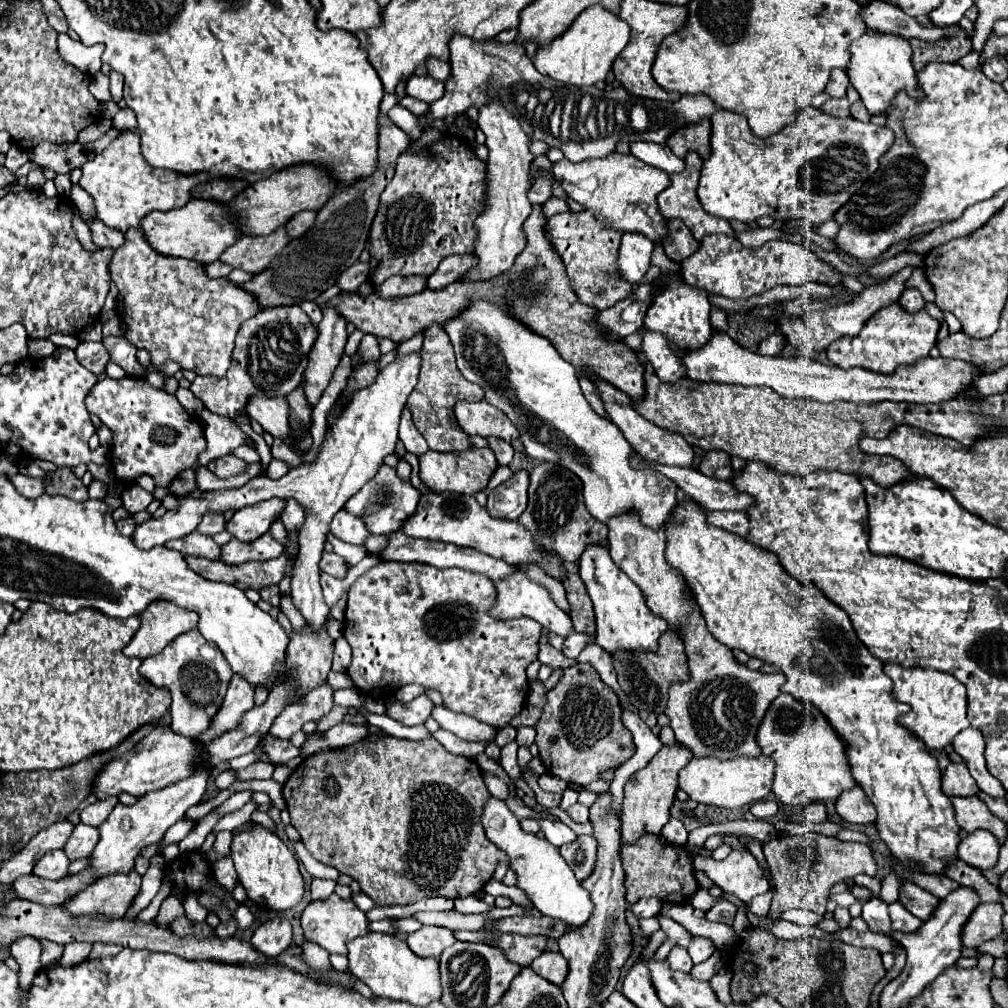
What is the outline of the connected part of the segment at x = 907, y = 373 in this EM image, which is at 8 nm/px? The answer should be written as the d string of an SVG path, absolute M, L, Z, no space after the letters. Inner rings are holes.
M715 331L711 339L685 353L679 353L681 363L687 369L687 377L693 381L717 381L717 383L735 383L735 385L767 385L783 397L809 397L815 401L853 401L853 403L881 403L881 401L909 401L909 403L943 403L957 397L967 385L973 383L977 371L957 359L943 357L925 357L915 365L901 365L891 375L879 375L861 367L841 369L835 365L823 365L815 359L805 357L763 357L753 353L739 343L735 343L727 333Z

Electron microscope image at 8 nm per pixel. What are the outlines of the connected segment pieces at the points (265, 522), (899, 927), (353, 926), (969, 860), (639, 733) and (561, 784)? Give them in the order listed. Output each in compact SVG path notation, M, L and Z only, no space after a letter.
M267 499L243 507L225 523L225 531L239 541L253 541L269 531L271 523L277 519L277 515L281 515L283 507L285 507L283 499Z
M891 903L889 905L889 915L891 915L891 927L893 931L901 931L901 933L913 933L921 927L921 919L913 917L901 903Z
M331 895L325 901L309 903L307 909L301 915L301 925L303 925L305 937L309 941L315 941L321 947L325 947L329 953L339 953L339 955L347 955L347 943L349 941L353 941L359 935L367 935L369 933L367 915L353 901L341 899L339 895Z
M975 829L973 833L969 833L967 837L961 839L959 849L957 849L957 857L961 861L965 861L967 865L973 865L981 871L987 871L987 869L993 869L997 865L999 849L1001 849L1001 845L991 835L991 831Z
M623 709L621 721L623 721L623 725L633 733L637 751L635 751L635 755L633 755L625 765L621 765L621 767L617 769L617 773L615 773L613 781L611 781L611 787L609 787L611 793L615 795L613 807L615 807L617 811L621 811L623 785L627 783L627 779L629 779L635 771L643 769L643 767L653 759L653 755L657 753L657 749L663 745L663 743L659 741L659 737L655 737L655 735L651 733L651 729L647 727L647 723L645 723L637 713L633 713L633 711L629 711L629 709Z
M543 773L539 777L539 787L547 793L563 793L567 789L567 783L555 775L549 775L549 773Z

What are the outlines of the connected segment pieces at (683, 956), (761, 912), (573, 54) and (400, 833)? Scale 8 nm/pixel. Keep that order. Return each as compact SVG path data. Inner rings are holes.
M673 947L671 953L669 953L669 957L667 957L667 961L669 961L671 969L683 971L683 973L689 973L691 967L693 967L693 961L691 961L687 949L683 949L683 947Z
M774 888L771 891L767 891L767 893L754 897L751 900L751 904L749 903L748 905L750 911L757 916L767 916L771 906L772 897L775 893L776 889Z
M591 5L571 23L563 35L559 35L559 39L555 39L549 47L539 47L533 63L539 73L555 81L577 87L595 85L607 77L613 61L625 49L629 35L631 27L619 15L605 9L603 5Z
M379 733L379 735L369 735L369 737L361 739L353 747L343 747L343 749L337 749L337 751L317 753L313 757L307 757L299 767L295 767L293 775L283 785L283 797L285 797L287 809L291 813L291 825L299 831L301 841L309 849L309 853L317 861L321 861L325 865L331 865L331 867L339 869L341 873L345 873L345 875L351 875L361 885L363 893L369 895L377 905L407 905L407 903L415 903L415 901L419 901L423 897L457 899L457 897L477 895L479 891L483 891L483 887L493 877L495 867L499 863L509 863L507 853L503 853L495 843L491 843L487 839L485 829L481 825L483 807L491 797L491 793L489 793L489 789L487 789L487 785L483 781L481 767L473 759L449 753L435 739L411 741L411 739L399 739L399 737L393 737L393 735L387 735L387 733ZM465 771L467 771L467 815L465 815L465 797L463 797L463 789L461 789L465 785Z

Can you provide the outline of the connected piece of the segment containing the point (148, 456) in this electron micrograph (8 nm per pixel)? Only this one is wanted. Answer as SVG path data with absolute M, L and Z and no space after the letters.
M123 377L97 381L85 397L91 415L97 415L103 425L113 433L111 465L117 479L133 483L139 475L147 473L155 479L157 487L169 485L179 473L197 465L199 453L205 451L207 439L203 425L165 389L155 389L145 377Z

